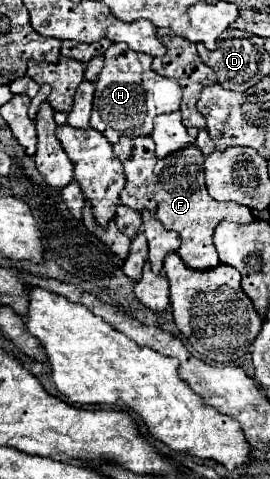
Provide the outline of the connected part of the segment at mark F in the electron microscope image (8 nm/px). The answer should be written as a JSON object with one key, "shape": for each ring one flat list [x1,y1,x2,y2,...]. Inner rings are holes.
{"shape":[[196,145,182,147,182,151,176,151,174,155,166,155,166,159,158,159,156,163,156,217,158,221,172,231,180,233,182,245,178,249,178,255,182,261,192,269,210,269,220,263,218,254,214,251,212,243,212,231,220,221,236,221,236,223,250,223,252,211,238,203,218,203,212,199,204,185,204,155,198,151]]}

